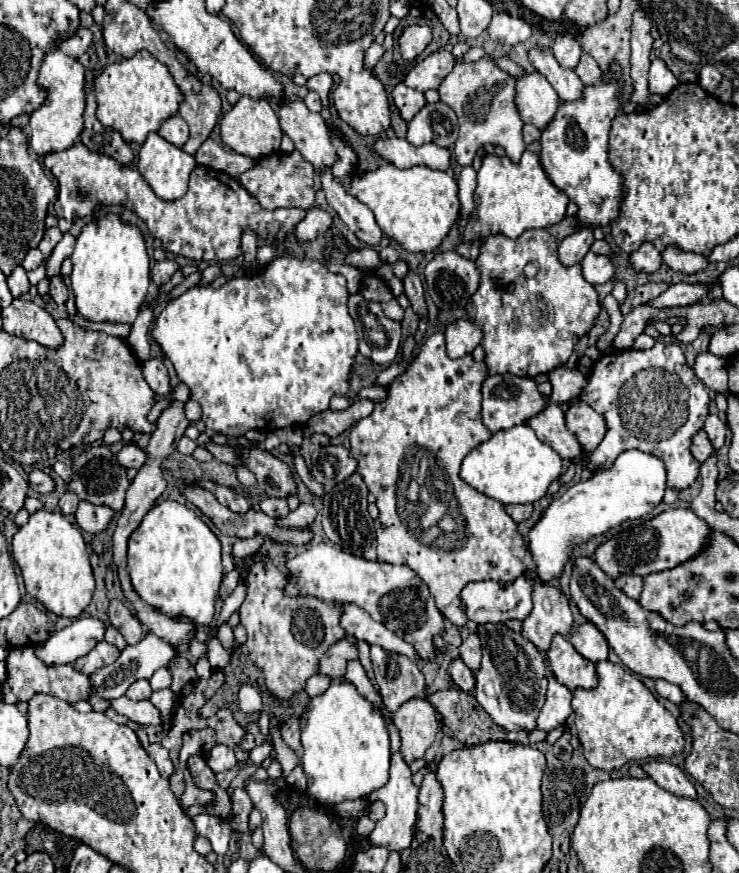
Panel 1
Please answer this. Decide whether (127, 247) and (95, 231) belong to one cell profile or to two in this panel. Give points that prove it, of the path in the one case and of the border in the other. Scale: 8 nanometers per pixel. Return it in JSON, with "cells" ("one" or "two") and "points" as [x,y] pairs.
{"cells":"one","points":[[125,242],[92,237]]}

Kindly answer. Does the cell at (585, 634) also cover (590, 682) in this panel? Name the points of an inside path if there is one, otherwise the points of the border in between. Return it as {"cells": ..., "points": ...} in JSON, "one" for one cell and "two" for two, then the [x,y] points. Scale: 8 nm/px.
{"cells":"two","points":[[568,637],[575,650],[583,658],[596,663]]}

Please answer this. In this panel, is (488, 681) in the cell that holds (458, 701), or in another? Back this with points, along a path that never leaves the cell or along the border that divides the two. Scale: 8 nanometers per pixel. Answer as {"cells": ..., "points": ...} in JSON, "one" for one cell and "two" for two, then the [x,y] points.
{"cells":"two","points":[[473,692],[482,709],[501,728],[505,728],[508,731],[533,731],[536,729]]}

